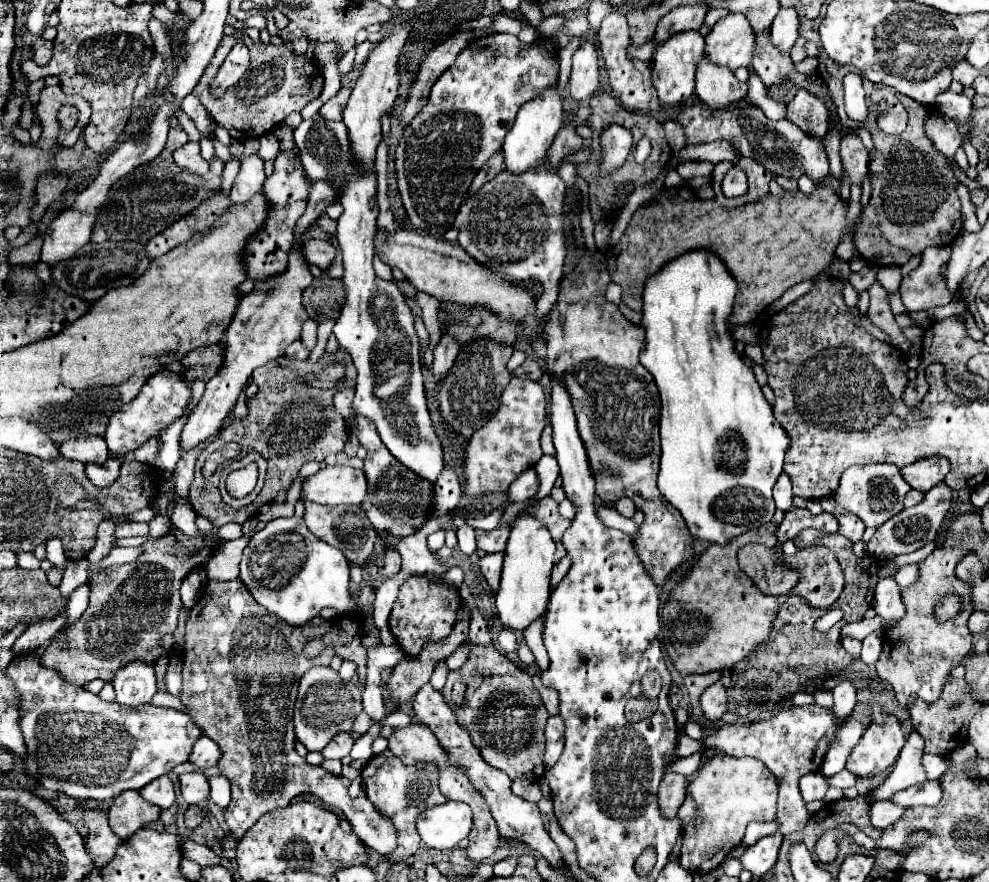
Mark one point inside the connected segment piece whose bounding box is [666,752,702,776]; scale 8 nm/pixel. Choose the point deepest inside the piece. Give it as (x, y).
(686, 766)

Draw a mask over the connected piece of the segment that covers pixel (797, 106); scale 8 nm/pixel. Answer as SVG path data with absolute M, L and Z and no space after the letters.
M799 91L787 105L787 119L815 139L823 139L829 129L829 111L825 103L807 91Z

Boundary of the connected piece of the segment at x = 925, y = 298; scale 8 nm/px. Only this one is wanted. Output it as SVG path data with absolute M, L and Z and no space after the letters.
M929 247L923 251L921 265L903 277L899 293L909 313L947 305L953 299L953 295L945 291L947 287L941 275L941 267L949 261L949 255L949 247Z

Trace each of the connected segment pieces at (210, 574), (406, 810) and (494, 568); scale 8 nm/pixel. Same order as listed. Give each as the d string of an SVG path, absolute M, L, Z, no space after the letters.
M239 537L235 541L221 543L221 547L217 547L217 551L213 553L213 557L205 565L207 579L209 581L235 579L239 575L241 553L247 547L247 543L249 543L249 537Z
M387 749L381 755L375 755L369 759L367 767L361 771L361 777L365 783L365 795L373 801L377 811L381 811L381 815L385 815L385 819L389 819L395 825L395 831L397 831L395 851L391 851L389 855L383 855L383 857L389 863L397 863L397 861L403 861L405 857L415 855L421 847L421 839L419 839L417 829L415 829L417 815L421 811L425 811L427 807L441 805L447 801L437 787L435 767L431 767L431 763L417 763L417 765L407 767L401 763L401 759L397 759Z
M491 553L491 555L483 555L479 559L479 569L493 591L497 591L497 587L499 587L501 567L503 567L503 553Z

